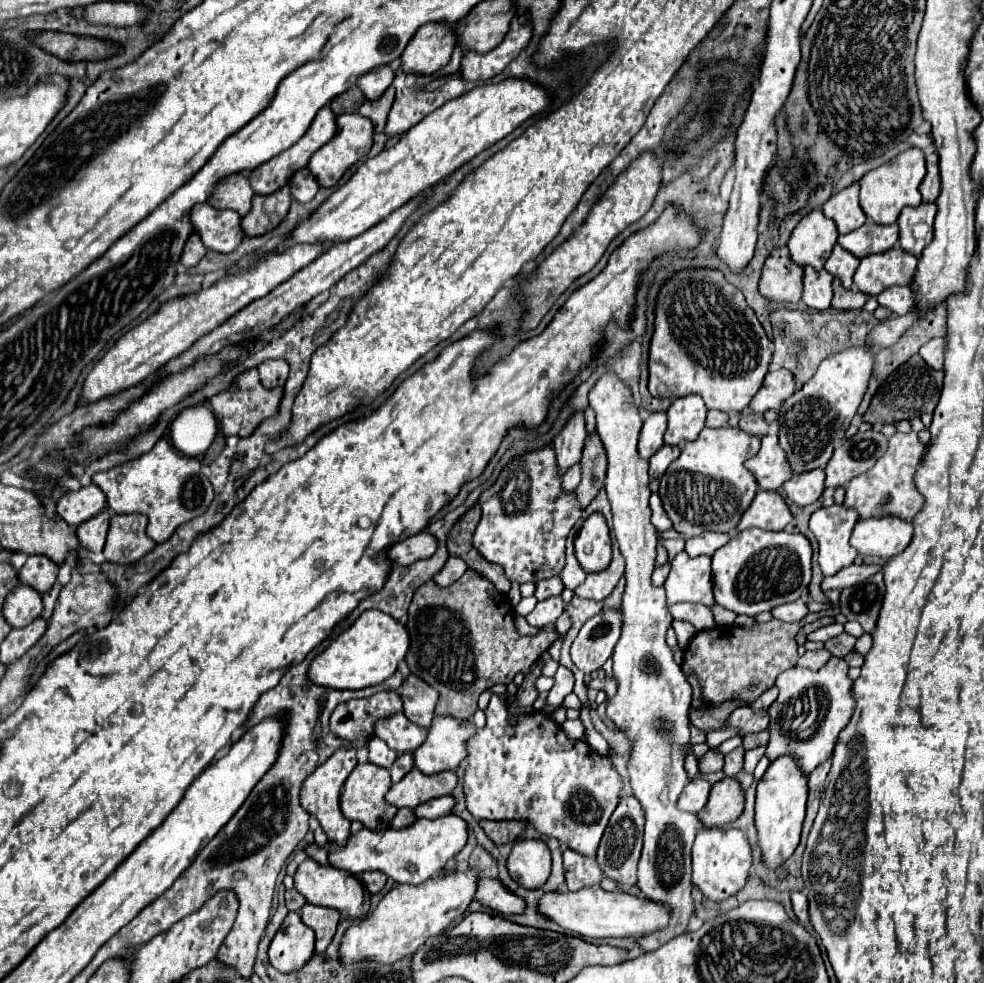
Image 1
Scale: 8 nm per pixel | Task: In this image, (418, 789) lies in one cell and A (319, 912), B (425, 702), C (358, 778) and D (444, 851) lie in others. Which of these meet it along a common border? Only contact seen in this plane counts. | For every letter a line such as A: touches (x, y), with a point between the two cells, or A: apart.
A: apart
B: apart
C: touches (387, 800)
D: touches (431, 799)

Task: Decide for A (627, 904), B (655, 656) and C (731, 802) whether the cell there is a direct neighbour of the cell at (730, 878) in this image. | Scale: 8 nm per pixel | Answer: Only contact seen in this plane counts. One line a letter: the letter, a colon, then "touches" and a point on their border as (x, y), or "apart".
A: apart
B: touches (690, 857)
C: touches (716, 827)

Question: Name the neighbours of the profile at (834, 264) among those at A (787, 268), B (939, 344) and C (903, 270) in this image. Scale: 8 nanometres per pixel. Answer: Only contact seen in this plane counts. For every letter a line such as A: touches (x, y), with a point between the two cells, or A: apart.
A: apart
B: apart
C: touches (854, 273)

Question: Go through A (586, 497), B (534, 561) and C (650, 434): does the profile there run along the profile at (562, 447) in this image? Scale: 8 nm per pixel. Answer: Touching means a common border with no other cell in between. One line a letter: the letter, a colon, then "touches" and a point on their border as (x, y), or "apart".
A: touches (582, 449)
B: touches (556, 459)
C: apart

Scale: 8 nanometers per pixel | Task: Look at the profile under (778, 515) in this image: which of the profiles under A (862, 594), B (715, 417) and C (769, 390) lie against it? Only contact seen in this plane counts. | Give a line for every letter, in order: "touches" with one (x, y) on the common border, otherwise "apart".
A: apart
B: apart
C: apart

